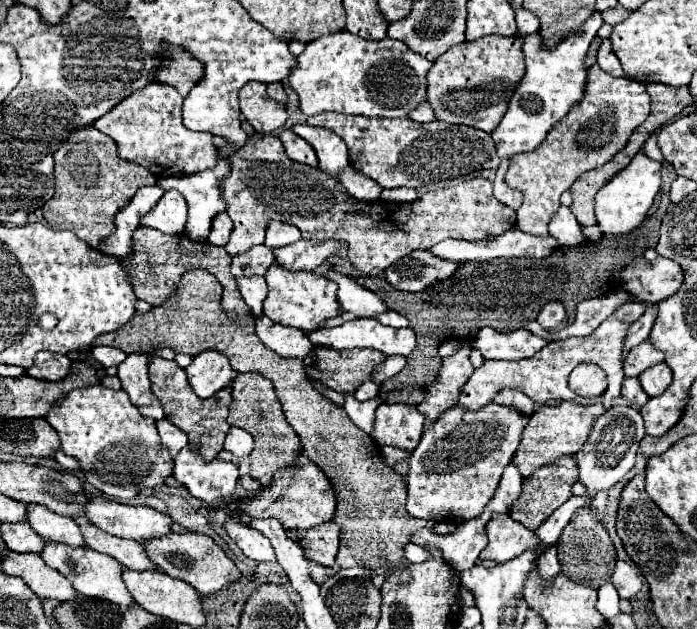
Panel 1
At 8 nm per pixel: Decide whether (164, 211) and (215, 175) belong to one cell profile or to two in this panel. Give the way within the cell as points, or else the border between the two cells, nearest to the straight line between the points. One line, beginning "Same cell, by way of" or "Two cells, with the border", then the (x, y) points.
Two cells, with the border (164, 191), (176, 190), (177, 192), (180, 192), (183, 195), (185, 202), (187, 203), (188, 218), (184, 234)

